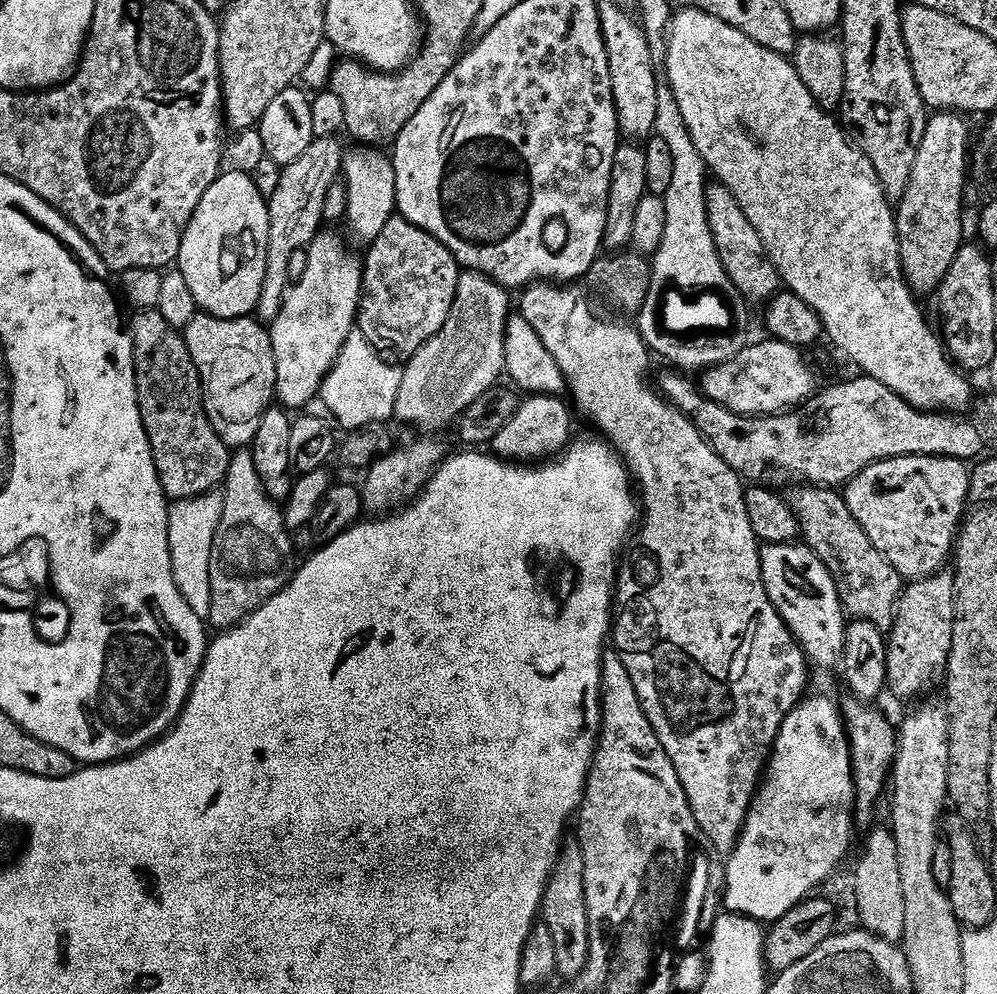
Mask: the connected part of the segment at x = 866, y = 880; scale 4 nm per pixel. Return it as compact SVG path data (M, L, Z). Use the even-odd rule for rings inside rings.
M891 827L876 828L864 844L864 853L856 864L856 912L860 915L859 927L865 932L882 937L886 942L899 945L906 930L906 905L902 899L902 873L898 870L898 846L892 837Z

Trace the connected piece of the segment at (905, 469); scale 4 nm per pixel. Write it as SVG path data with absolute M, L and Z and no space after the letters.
M898 456L890 457L886 460L879 460L870 466L863 468L854 479L849 480L846 487L843 489L842 495L844 500L850 506L850 514L854 514L854 518L858 518L858 522L862 526L862 530L866 530L866 534L870 538L870 542L874 542L874 546L882 553L883 556L890 562L890 566L894 566L894 570L898 570L898 574L905 581L911 582L914 580L923 580L925 576L933 576L936 572L941 571L945 567L944 564L949 563L950 557L954 552L956 537L959 533L962 521L966 516L968 503L968 485L969 485L970 468L965 461L956 460L950 456Z

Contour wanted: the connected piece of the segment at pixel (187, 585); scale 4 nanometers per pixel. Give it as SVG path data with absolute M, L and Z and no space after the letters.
M220 490L185 500L173 500L168 505L168 541L174 582L178 582L182 598L190 602L190 610L205 618L210 614L210 554L214 534L222 522L223 509L224 493Z

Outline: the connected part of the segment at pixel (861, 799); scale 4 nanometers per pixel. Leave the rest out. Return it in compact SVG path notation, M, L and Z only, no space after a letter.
M860 698L843 701L842 715L848 734L848 745L852 751L852 777L856 783L855 819L868 820L876 803L880 800L880 791L885 791L892 775L892 765L896 763L897 729L871 703Z

